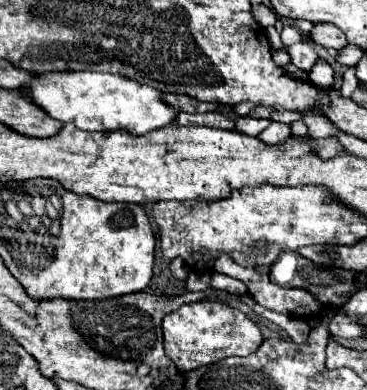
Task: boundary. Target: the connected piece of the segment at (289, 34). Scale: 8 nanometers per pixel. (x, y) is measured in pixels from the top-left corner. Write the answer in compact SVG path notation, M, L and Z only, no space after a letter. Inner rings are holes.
M286 25L284 29L282 29L282 33L280 33L280 37L282 37L282 43L286 43L286 45L292 45L292 43L300 43L300 41L306 41L306 43L310 43L310 45L316 45L310 37L306 37L306 35L302 35L296 27L292 27L292 25Z

